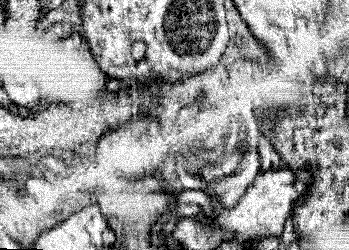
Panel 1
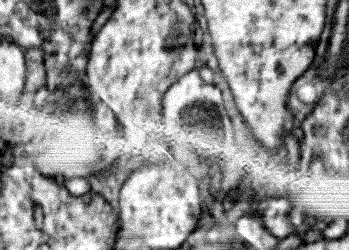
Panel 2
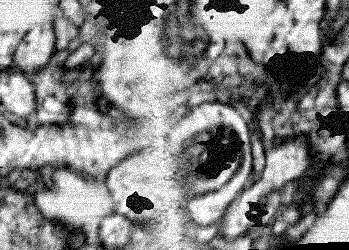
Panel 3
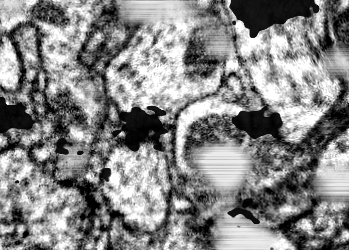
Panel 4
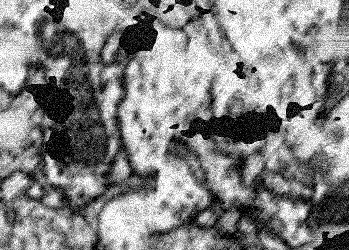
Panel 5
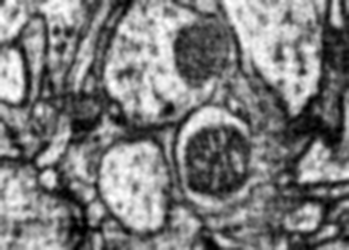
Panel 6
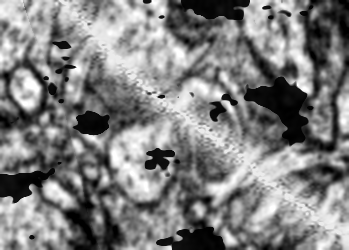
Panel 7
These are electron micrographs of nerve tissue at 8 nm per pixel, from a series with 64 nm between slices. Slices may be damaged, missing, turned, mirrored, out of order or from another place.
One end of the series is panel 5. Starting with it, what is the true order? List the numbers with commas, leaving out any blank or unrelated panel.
5, 2, 4, 6, 7, 3, 1

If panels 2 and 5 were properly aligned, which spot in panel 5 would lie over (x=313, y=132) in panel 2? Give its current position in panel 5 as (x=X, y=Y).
(x=332, y=126)

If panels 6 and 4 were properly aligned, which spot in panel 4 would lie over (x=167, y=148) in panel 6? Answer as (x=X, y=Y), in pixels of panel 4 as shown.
(x=165, y=140)

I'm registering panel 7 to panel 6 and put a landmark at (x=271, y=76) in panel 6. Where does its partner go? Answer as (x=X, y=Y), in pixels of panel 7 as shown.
(x=262, y=73)

